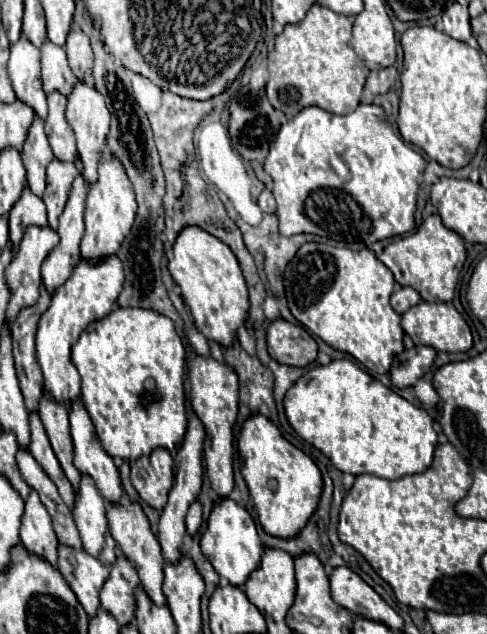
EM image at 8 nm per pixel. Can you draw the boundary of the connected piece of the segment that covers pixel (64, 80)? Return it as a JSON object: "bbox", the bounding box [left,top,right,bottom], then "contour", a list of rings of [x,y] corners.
{"bbox":[41,40,77,94],"contour":[[[45,40],[41,46],[41,66],[43,66],[43,90],[45,94],[51,94],[53,90],[61,94],[69,94],[77,78],[73,76],[65,50],[51,40]]]}

